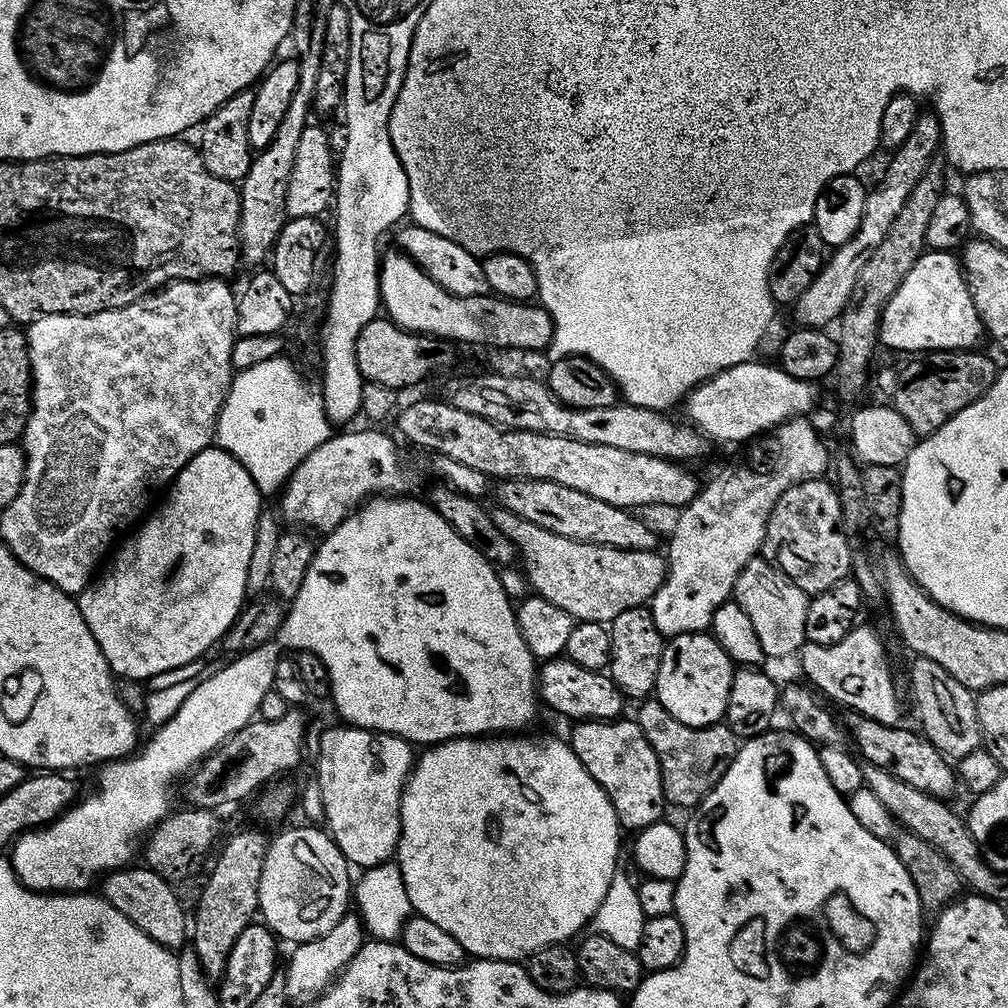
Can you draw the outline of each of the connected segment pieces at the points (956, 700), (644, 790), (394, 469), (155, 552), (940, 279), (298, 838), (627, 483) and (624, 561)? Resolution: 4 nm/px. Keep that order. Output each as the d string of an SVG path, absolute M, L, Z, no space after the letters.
M916 656L912 664L912 696L916 699L919 727L937 750L949 758L959 758L981 747L980 723L976 713L976 696L962 682L950 678L938 662Z
M635 718L624 719L577 720L571 725L572 733L566 740L574 754L578 754L578 762L586 766L586 774L606 790L606 798L610 798L610 806L614 806L621 829L639 830L665 819L662 770L654 746L650 746L646 734L642 734L642 726L638 726Z
M364 428L361 432L344 432L348 430L340 430L337 434L329 435L326 442L322 442L322 446L318 446L314 450L310 450L310 454L306 454L306 458L302 458L302 462L288 475L288 479L284 481L282 491L279 493L280 508L278 507L278 516L285 525L299 526L301 529L310 530L308 528L317 528L320 534L327 534L337 528L348 517L351 512L356 511L365 500L381 494L404 494L409 491L408 487L412 484L412 472L404 465L404 460L400 457L400 452L396 449L396 444L384 432L375 432L372 428Z
M209 446L182 466L176 479L167 485L167 492L168 497L155 505L156 513L154 508L131 533L133 536L111 553L108 569L106 564L78 596L82 618L94 634L94 642L120 678L148 682L151 676L194 663L203 652L223 641L246 603L250 550L254 550L256 523L262 511L262 494L246 466L224 448Z
M925 251L890 298L880 319L880 344L896 352L927 354L968 350L982 336L980 316L968 293L962 264L952 252Z
M316 826L303 827L288 828L276 837L271 837L258 885L259 915L281 941L303 942L326 934L326 930L330 930L330 926L334 926L334 922L338 922L338 918L342 918L345 912L349 911L350 893L354 888L353 881L348 881L348 859L340 853L340 848L327 831Z
M416 400L402 408L396 424L410 443L429 448L436 456L454 458L454 462L462 462L462 466L482 470L489 478L558 482L627 510L640 510L638 508L647 504L665 504L679 510L689 504L702 487L701 481L696 481L695 474L688 469L691 467L675 460L634 454L634 450L618 450L594 442L578 442L569 436L500 428L486 418L478 418L478 414L466 414L466 410L458 410L450 402L443 404L440 400Z
M496 506L491 509L494 526L510 540L516 548L519 563L524 563L522 573L528 582L529 589L535 595L546 598L546 602L554 602L558 610L566 610L573 621L589 620L604 624L622 610L630 610L647 605L652 596L660 589L662 582L668 577L668 564L659 551L644 551L642 549L616 549L608 545L588 544L585 541L575 541L574 538L563 537L562 534L550 533L549 530L528 522L510 510Z

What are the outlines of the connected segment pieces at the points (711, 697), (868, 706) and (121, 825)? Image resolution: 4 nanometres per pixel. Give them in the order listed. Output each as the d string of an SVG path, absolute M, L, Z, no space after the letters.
M707 631L687 632L671 637L664 645L662 666L658 666L658 682L654 699L678 722L695 728L708 728L723 721L726 698L730 698L730 682L734 665Z
M854 627L850 634L846 634L846 638L842 638L842 642L834 642L830 646L805 643L798 653L799 660L800 668L804 671L803 679L821 697L829 696L824 698L837 700L838 703L845 704L845 709L856 712L859 716L874 718L874 722L901 723L900 696L896 693L896 680L888 665L888 652L874 629Z
M259 644L241 652L229 659L232 661L225 668L201 679L194 694L182 702L178 714L151 733L152 740L143 741L135 754L99 769L100 789L93 796L83 797L52 823L21 832L11 845L10 859L25 888L56 894L84 892L96 875L131 865L132 855L138 852L136 836L143 837L170 811L172 792L168 787L180 772L187 773L212 751L212 724L228 719L243 726L257 715L262 694L272 691L278 659L274 645Z

